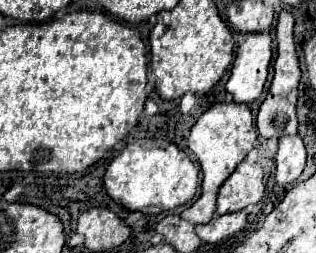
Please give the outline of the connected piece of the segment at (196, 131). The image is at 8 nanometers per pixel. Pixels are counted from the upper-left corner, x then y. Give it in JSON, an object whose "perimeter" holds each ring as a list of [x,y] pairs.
{"perimeter":[[[217,103],[211,109],[207,109],[197,123],[191,129],[189,135],[189,149],[195,153],[201,171],[203,171],[203,185],[201,195],[195,203],[191,203],[187,209],[183,209],[181,217],[191,223],[207,223],[213,219],[215,213],[215,197],[223,181],[237,169],[237,165],[247,157],[247,153],[253,149],[257,139],[257,131],[253,125],[253,115],[247,105],[239,103]]]}

